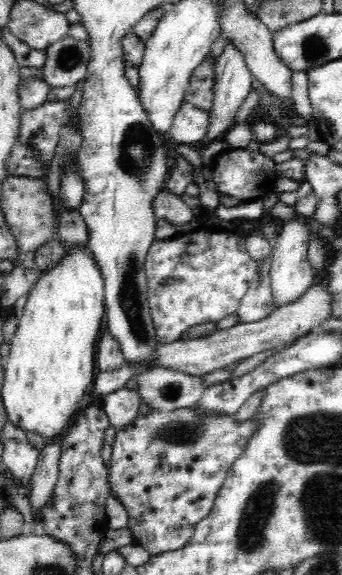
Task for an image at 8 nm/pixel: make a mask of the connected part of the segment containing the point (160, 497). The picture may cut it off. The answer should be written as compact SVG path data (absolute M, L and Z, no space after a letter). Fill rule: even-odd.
M185 407L174 411L153 411L148 416L137 416L116 432L112 444L112 460L108 470L111 495L117 496L129 514L128 527L132 532L133 544L143 547L149 554L183 548L193 536L196 523L211 510L231 464L235 462L249 436L255 432L253 420L237 424L225 415L197 416L193 408Z

